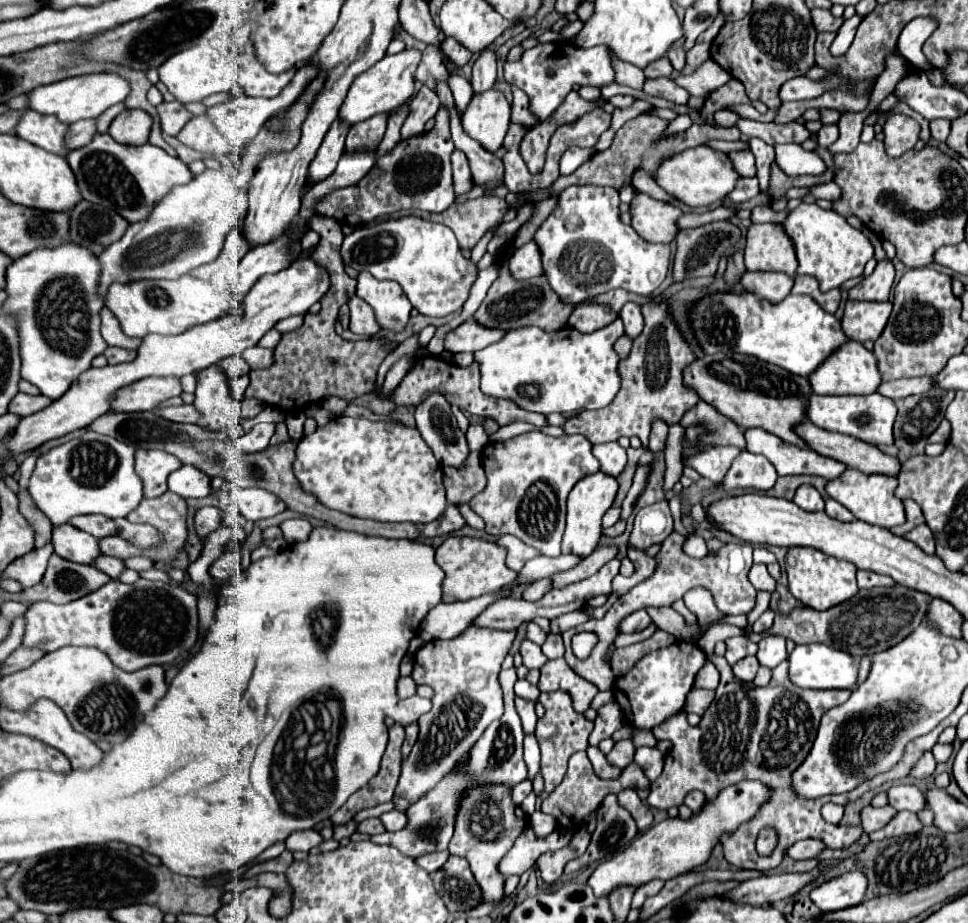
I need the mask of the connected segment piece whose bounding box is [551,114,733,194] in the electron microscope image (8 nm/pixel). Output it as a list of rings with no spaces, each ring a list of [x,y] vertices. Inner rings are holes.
[[[641,114],[633,120],[629,120],[627,124],[623,124],[623,128],[619,128],[615,132],[613,144],[605,150],[605,152],[597,152],[591,156],[589,162],[585,162],[583,166],[579,166],[573,174],[569,176],[559,176],[557,182],[551,186],[555,194],[559,194],[561,190],[569,188],[569,186],[583,186],[583,184],[595,184],[595,186],[613,186],[615,190],[619,190],[625,184],[631,184],[631,176],[637,168],[645,168],[649,174],[653,174],[653,170],[665,160],[671,158],[673,154],[679,154],[687,148],[705,144],[707,140],[733,140],[733,128],[715,128],[715,126],[691,126],[687,132],[659,140],[659,136],[663,134],[663,130],[667,128],[667,122],[651,116],[651,114]]]

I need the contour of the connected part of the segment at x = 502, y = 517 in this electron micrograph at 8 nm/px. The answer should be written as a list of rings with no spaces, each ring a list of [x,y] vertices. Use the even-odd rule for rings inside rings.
[[[531,430],[507,442],[489,442],[481,452],[481,464],[487,474],[487,486],[481,494],[471,498],[469,506],[475,514],[479,514],[485,520],[487,524],[485,532],[491,536],[513,534],[519,540],[523,540],[527,546],[535,548],[541,556],[559,556],[561,538],[565,530],[567,494],[581,478],[599,472],[599,462],[591,454],[591,442],[585,436],[553,438],[553,436],[543,434],[541,430]]]

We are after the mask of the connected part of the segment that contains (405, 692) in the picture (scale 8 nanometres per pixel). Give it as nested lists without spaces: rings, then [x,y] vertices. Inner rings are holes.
[[[399,678],[397,690],[399,690],[399,698],[409,698],[417,692],[417,684],[413,682],[413,678]]]

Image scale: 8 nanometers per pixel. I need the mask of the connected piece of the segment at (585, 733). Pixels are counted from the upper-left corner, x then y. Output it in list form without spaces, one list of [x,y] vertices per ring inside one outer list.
[[[557,690],[557,692],[551,692],[551,694],[543,692],[539,696],[539,702],[545,706],[545,716],[537,720],[535,734],[537,734],[539,746],[541,746],[541,774],[545,778],[545,790],[549,794],[563,780],[563,776],[567,772],[569,756],[573,752],[587,750],[587,738],[589,738],[589,734],[593,730],[593,724],[589,720],[585,720],[583,714],[577,714],[573,710],[569,694],[565,694],[563,690]]]

